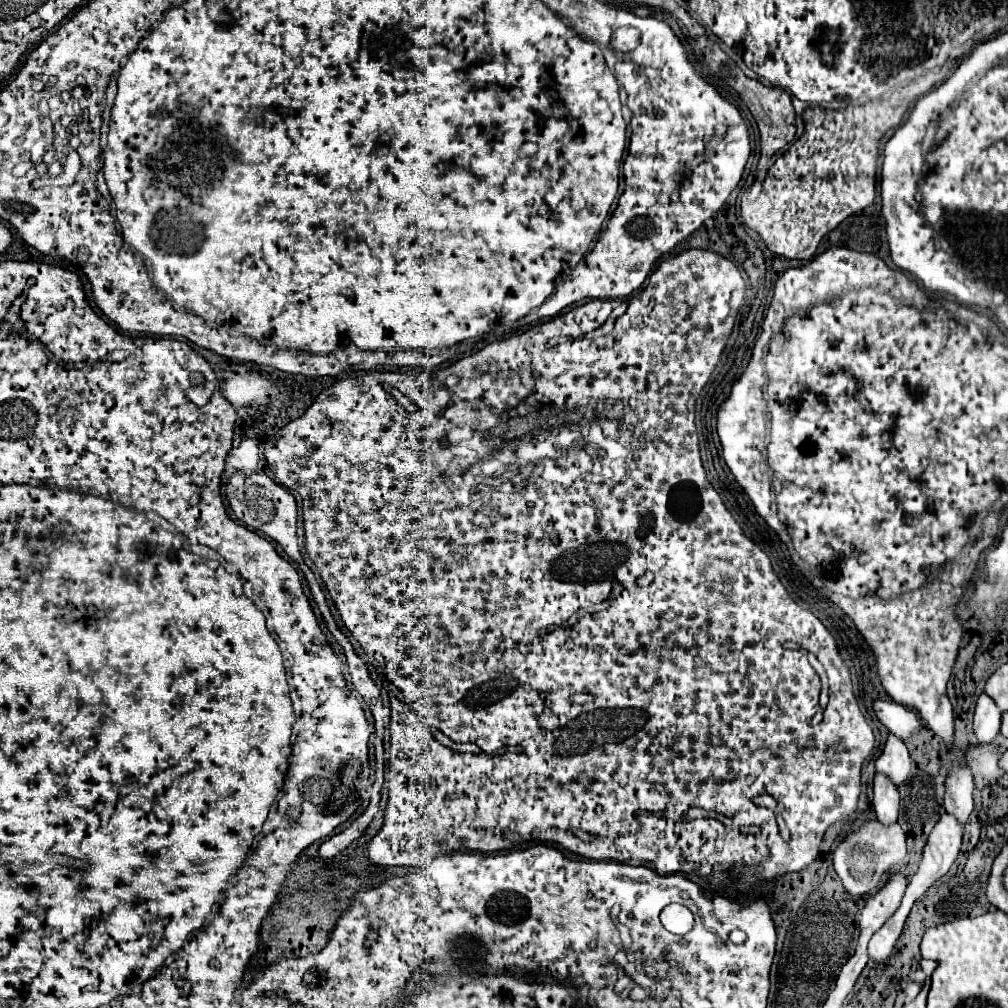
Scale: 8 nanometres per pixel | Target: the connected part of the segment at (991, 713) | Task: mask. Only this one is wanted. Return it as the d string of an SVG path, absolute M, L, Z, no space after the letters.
M979 696L973 714L973 732L981 744L989 744L995 740L1001 728L1001 714L1003 712L995 706L995 702L989 696Z

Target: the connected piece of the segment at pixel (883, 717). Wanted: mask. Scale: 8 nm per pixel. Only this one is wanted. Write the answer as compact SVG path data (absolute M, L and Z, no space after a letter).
M875 700L873 710L875 710L875 716L883 722L883 726L887 726L887 730L901 740L909 738L919 728L917 714L903 704L897 704L891 700Z

